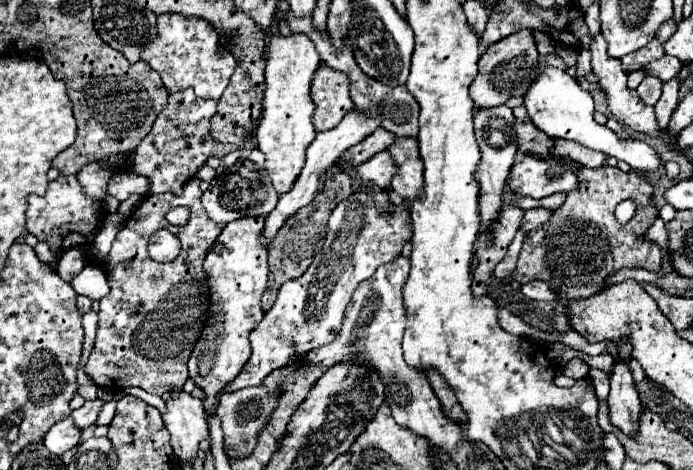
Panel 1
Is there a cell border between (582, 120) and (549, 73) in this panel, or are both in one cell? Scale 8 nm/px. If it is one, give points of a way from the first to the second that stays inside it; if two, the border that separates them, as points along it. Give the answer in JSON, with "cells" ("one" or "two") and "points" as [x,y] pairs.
{"cells":"one","points":[[558,81]]}

